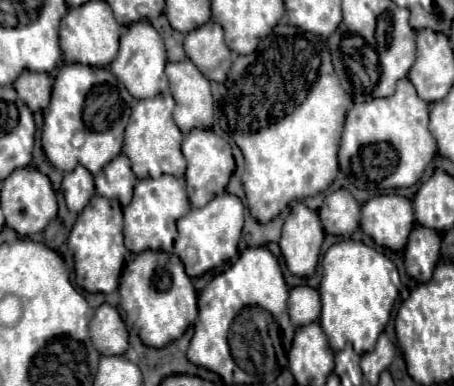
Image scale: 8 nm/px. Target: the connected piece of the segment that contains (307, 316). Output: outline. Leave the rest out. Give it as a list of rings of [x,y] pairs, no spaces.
[[[296,286],[290,290],[288,314],[294,326],[304,326],[320,318],[320,294],[310,286]]]

